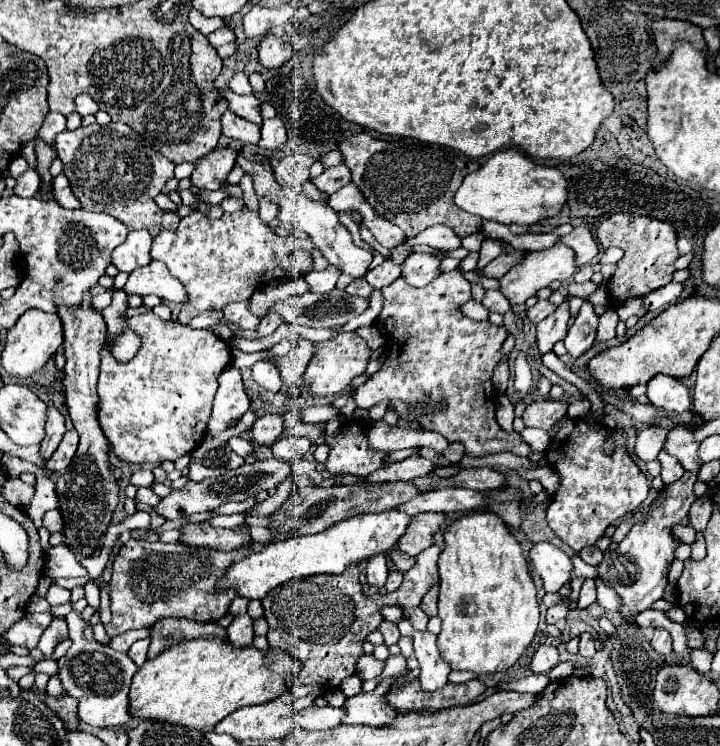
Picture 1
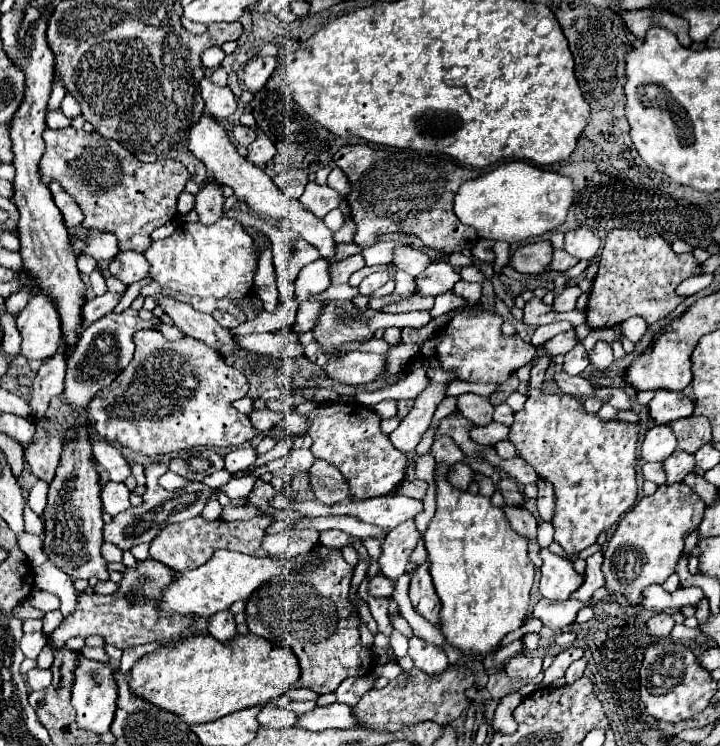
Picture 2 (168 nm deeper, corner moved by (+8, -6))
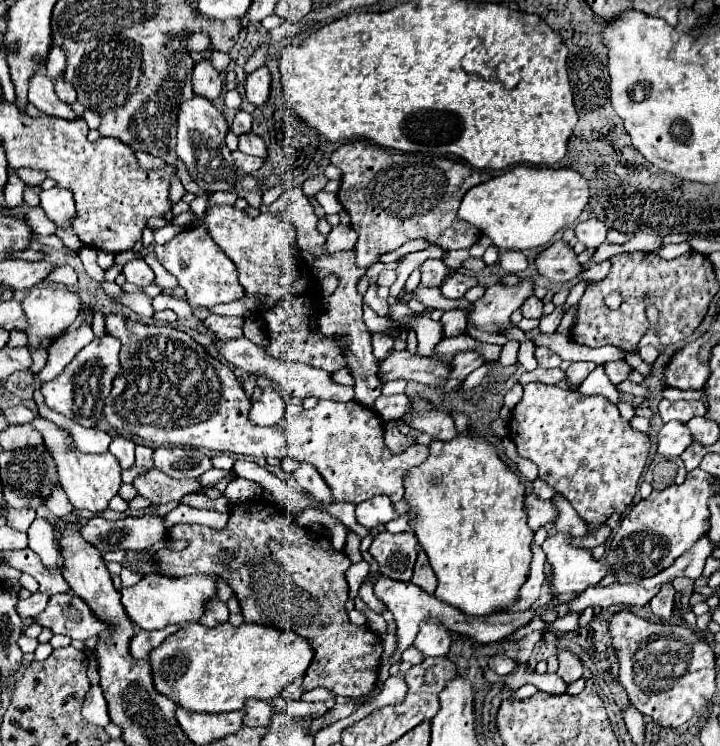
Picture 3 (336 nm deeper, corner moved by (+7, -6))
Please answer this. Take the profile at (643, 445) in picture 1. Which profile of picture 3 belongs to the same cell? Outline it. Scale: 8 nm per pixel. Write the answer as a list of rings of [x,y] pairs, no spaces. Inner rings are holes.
[[[668,422],[658,434],[658,454],[674,458],[680,456],[692,444],[692,436],[682,422]]]

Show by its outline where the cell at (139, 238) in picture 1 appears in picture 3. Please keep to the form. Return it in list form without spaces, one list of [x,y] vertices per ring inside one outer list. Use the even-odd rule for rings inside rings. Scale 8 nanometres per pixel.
[[[134,258],[134,260],[126,262],[124,276],[128,282],[132,282],[136,286],[148,286],[154,282],[154,272],[142,258]]]

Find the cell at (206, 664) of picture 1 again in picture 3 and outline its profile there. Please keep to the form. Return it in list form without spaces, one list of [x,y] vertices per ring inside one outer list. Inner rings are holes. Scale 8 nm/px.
[[[230,622],[216,628],[188,624],[150,652],[154,688],[188,712],[200,714],[242,710],[250,698],[272,700],[292,680],[302,678],[310,660],[310,646],[294,632],[278,632],[246,622],[238,628]]]

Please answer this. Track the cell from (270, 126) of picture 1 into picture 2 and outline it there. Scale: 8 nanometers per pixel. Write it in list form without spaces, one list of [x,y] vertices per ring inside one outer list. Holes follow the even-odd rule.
[[[257,130],[257,140],[247,146],[247,160],[251,160],[255,166],[263,166],[273,156],[275,156],[273,142],[261,130]]]

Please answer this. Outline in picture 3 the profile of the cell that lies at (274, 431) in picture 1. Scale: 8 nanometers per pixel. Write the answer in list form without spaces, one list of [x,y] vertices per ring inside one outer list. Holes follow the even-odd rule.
[[[266,388],[262,398],[252,404],[248,418],[256,426],[274,426],[284,416],[286,416],[286,402],[284,402],[284,398],[276,390]]]

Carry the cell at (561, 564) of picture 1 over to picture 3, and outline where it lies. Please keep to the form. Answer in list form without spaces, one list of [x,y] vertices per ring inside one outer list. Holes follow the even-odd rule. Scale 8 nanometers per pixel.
[[[556,534],[542,544],[552,566],[550,588],[556,596],[566,592],[584,592],[606,576],[606,566],[596,562],[590,550],[570,546],[568,538],[570,536],[566,534]]]

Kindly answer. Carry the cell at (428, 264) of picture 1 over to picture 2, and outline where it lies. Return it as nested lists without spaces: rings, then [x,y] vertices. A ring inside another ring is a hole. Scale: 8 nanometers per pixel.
[[[431,262],[427,270],[415,278],[419,294],[423,296],[439,296],[445,292],[451,292],[453,286],[461,280],[459,272],[453,270],[453,266],[445,262]]]

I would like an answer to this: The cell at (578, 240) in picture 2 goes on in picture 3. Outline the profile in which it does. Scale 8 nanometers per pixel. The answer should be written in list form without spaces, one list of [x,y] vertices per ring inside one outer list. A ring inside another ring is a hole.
[[[596,218],[580,222],[574,228],[578,242],[582,242],[586,248],[598,248],[604,242],[604,238],[606,238],[606,230],[608,228],[600,220],[596,220]]]

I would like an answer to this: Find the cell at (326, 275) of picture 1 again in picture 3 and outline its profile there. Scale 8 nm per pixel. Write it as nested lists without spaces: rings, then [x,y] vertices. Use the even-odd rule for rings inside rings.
[[[366,140],[342,144],[332,152],[330,162],[342,170],[338,200],[350,214],[352,228],[358,234],[354,244],[358,268],[370,268],[382,254],[414,238],[424,238],[446,252],[470,248],[480,238],[480,230],[460,220],[456,210],[472,186],[492,178],[490,172],[450,158],[384,150]]]

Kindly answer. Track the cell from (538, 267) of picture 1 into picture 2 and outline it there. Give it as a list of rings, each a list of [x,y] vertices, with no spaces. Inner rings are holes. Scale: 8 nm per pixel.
[[[555,250],[553,254],[553,262],[551,262],[551,268],[557,270],[557,272],[565,272],[569,268],[573,268],[579,260],[575,256],[569,256],[565,250]]]

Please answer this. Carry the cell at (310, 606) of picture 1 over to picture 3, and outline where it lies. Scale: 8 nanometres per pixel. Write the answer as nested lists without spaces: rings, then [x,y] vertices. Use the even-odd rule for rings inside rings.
[[[258,498],[254,500],[250,514],[232,512],[226,528],[222,530],[212,530],[202,524],[176,524],[168,530],[168,540],[188,542],[184,550],[162,548],[154,552],[158,570],[176,578],[222,572],[218,552],[222,548],[234,552],[234,572],[226,582],[232,586],[242,606],[244,622],[292,630],[306,638],[314,650],[312,664],[302,680],[304,692],[326,688],[334,696],[354,698],[374,688],[382,656],[381,638],[376,638],[368,628],[356,628],[350,624],[344,604],[348,600],[346,570],[352,562],[344,552],[326,550],[332,548],[330,538],[296,526],[278,504]],[[270,538],[282,540],[284,548],[280,552],[272,552],[268,548]]]

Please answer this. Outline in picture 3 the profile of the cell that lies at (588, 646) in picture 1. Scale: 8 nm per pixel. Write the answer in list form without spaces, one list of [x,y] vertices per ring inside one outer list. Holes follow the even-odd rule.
[[[570,650],[560,652],[558,654],[558,664],[560,664],[558,676],[566,684],[570,684],[570,682],[574,682],[574,680],[578,680],[582,676],[582,662],[580,662],[580,658],[574,652],[570,652]]]

